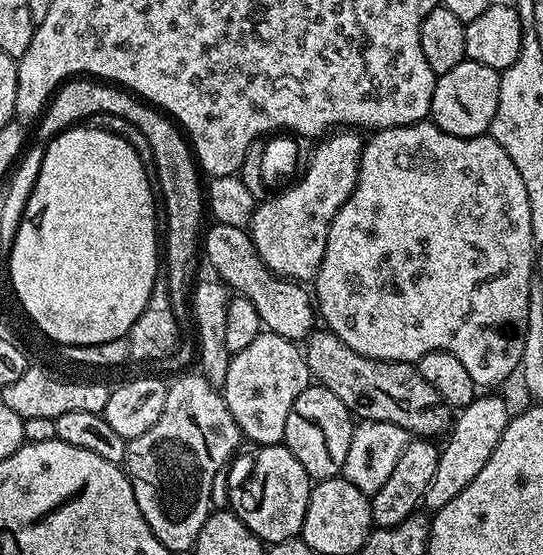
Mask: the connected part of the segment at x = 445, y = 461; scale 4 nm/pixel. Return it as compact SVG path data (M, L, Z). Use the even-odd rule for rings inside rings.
M498 394L477 395L468 407L459 411L453 421L447 435L449 438L439 451L437 472L423 496L422 506L427 513L432 514L442 509L452 498L456 498L460 490L464 490L468 482L472 482L476 474L484 468L492 450L499 444L504 430L510 424L511 413L505 400L494 395Z

